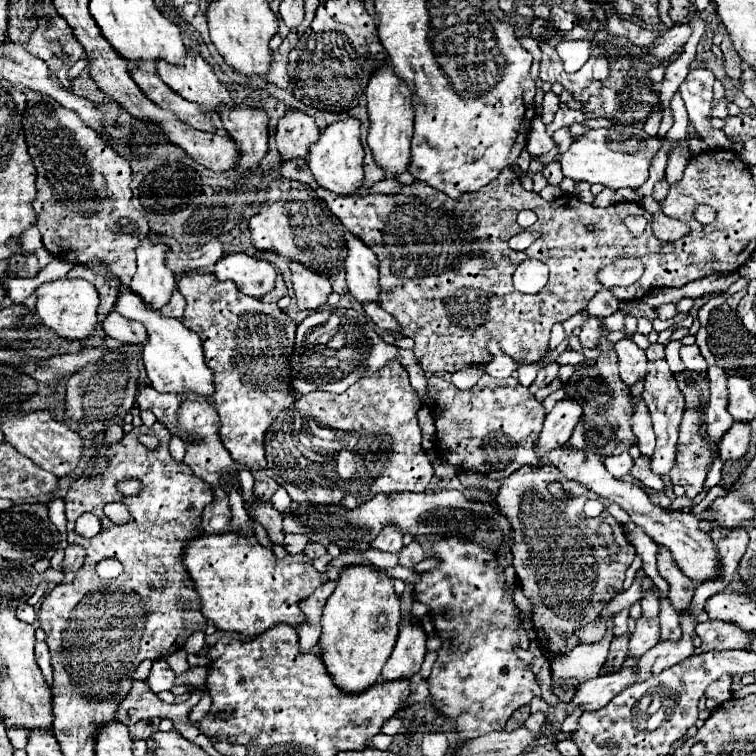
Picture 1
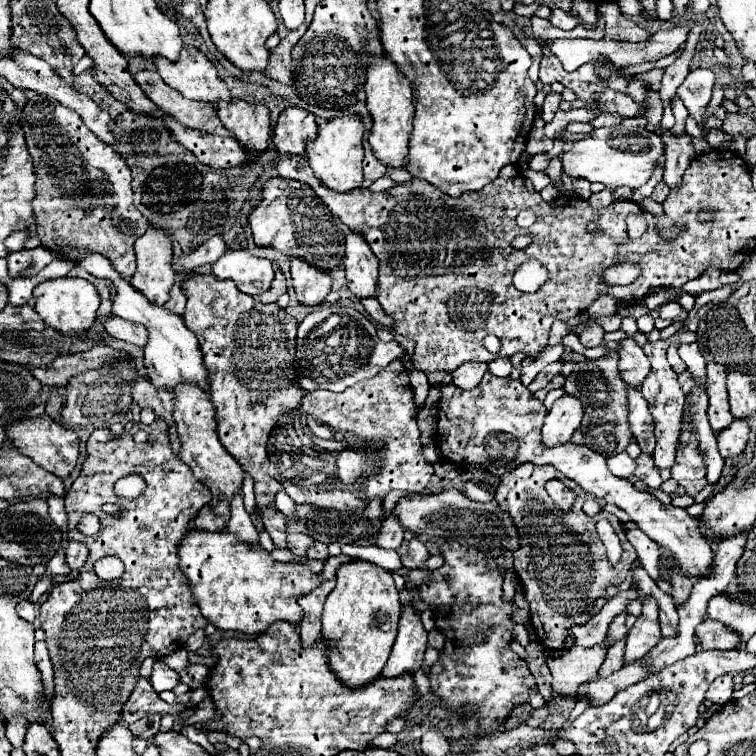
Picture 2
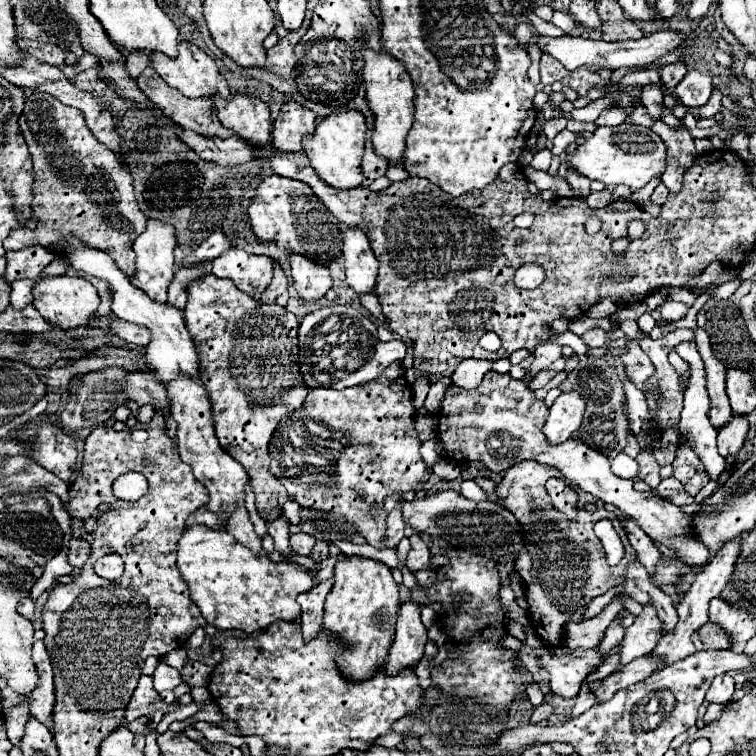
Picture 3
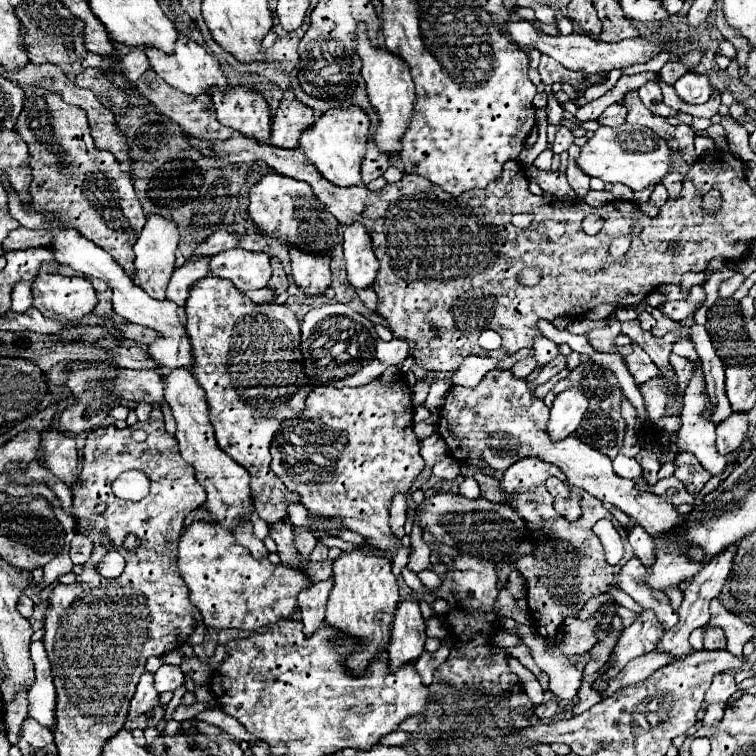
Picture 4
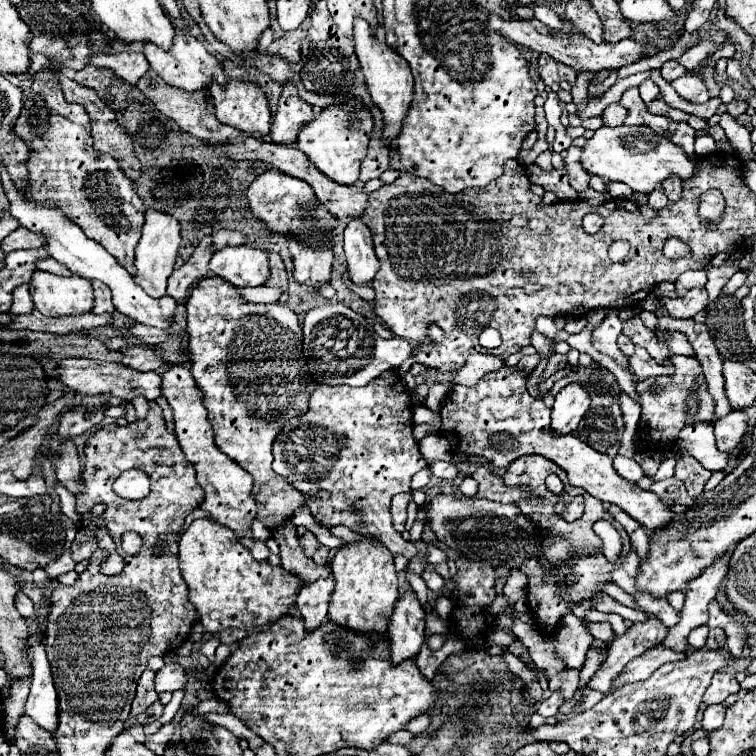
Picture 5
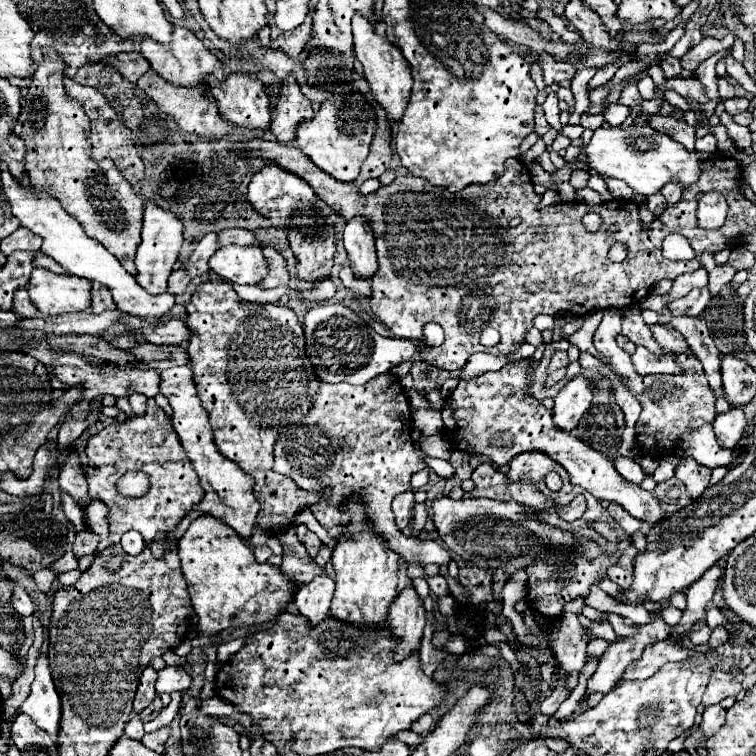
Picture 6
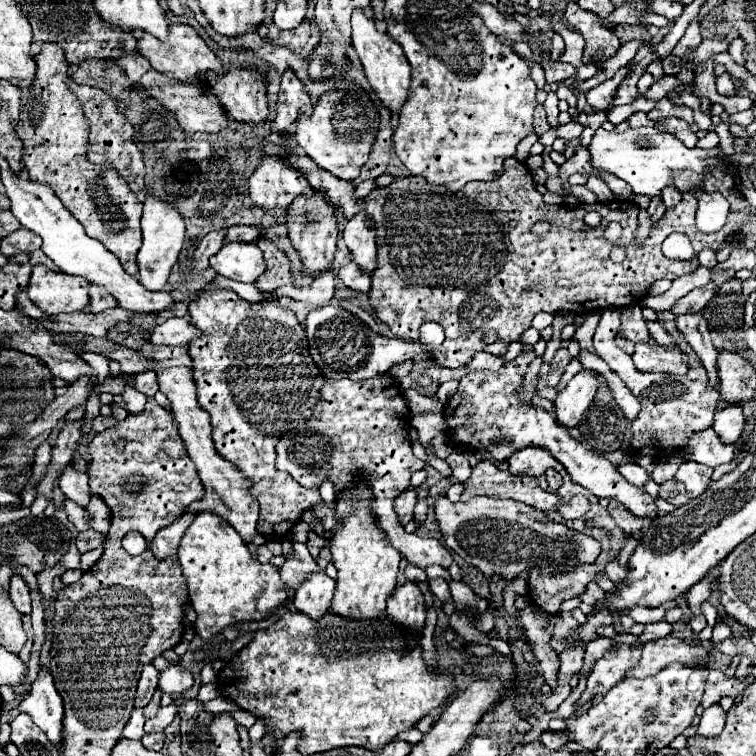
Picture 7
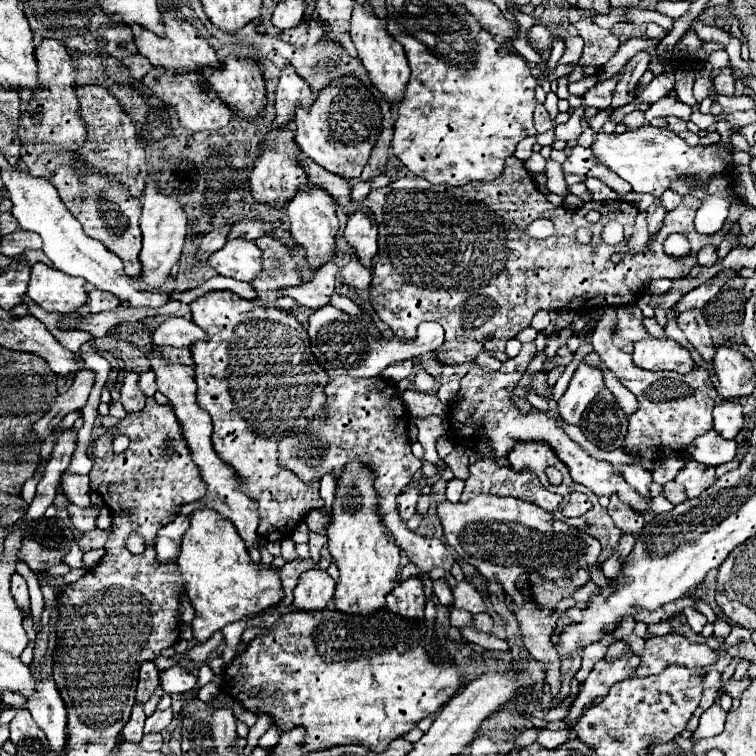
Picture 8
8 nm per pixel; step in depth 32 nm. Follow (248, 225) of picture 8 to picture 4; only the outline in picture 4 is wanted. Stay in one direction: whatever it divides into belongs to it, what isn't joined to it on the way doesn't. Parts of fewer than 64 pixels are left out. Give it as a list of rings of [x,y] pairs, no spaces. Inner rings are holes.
[[[218,230],[212,236],[208,236],[208,240],[204,244],[200,244],[196,248],[194,256],[208,256],[208,258],[212,258],[212,256],[224,252],[224,250],[234,248],[234,246],[238,246],[238,236],[236,234],[228,234],[226,230]]]

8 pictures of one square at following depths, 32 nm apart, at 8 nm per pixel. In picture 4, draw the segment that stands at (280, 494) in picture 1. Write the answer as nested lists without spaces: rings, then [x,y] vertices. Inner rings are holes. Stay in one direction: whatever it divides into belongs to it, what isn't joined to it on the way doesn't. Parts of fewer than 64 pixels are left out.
[[[288,504],[288,520],[294,524],[294,526],[306,526],[310,524],[308,520],[308,510],[302,506],[302,504]]]

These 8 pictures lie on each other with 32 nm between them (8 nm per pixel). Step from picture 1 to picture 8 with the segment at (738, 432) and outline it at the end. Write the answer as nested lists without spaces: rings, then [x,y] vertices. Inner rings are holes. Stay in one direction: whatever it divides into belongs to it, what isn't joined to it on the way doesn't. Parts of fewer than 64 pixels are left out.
[[[722,400],[714,408],[714,430],[724,440],[734,440],[742,430],[744,414],[738,400]]]

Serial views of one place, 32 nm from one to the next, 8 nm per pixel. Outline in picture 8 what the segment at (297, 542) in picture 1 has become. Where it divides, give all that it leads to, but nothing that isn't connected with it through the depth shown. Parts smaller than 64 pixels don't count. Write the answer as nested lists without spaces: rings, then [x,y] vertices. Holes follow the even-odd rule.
[[[310,532],[310,542],[308,542],[308,546],[310,546],[310,556],[312,556],[314,562],[320,560],[320,548],[326,546],[326,544],[328,544],[326,536],[316,534],[316,532]]]

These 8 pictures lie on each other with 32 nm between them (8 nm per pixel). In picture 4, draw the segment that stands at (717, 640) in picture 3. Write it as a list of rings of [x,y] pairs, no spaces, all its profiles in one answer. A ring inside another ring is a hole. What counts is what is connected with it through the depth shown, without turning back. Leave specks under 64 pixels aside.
[[[706,626],[706,630],[704,630],[704,648],[708,648],[708,650],[726,648],[724,630],[716,628],[716,626]]]

